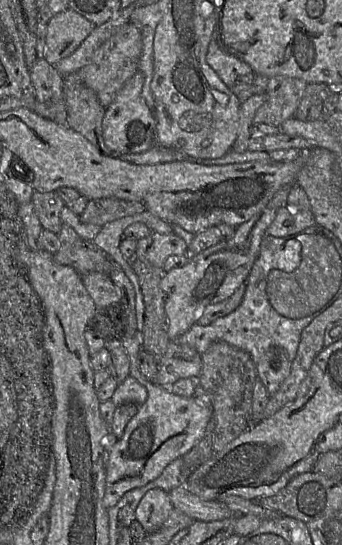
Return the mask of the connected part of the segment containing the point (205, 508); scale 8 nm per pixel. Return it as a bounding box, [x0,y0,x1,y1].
[169,485,235,522]

